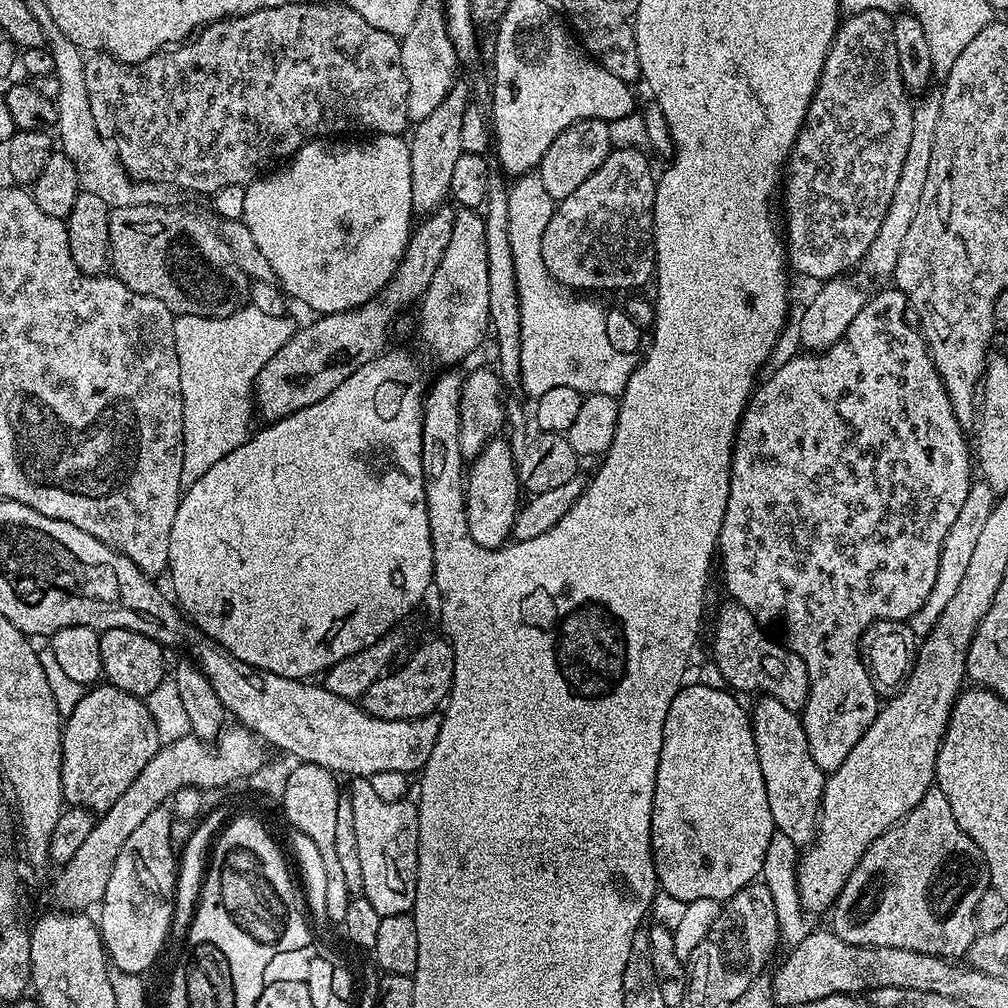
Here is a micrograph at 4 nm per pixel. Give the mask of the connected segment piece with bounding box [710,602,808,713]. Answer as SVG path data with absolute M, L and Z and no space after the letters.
M728 602L728 605L716 616L716 625L712 628L712 656L711 663L718 666L721 678L729 689L741 688L744 692L756 692L772 696L782 706L786 706L791 712L799 713L804 707L808 697L808 675L806 674L806 662L798 658L789 648L784 647L779 639L773 638L760 623L742 605L735 602Z

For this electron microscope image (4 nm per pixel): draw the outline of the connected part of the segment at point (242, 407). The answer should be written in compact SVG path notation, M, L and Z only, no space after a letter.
M241 306L229 316L176 316L174 338L176 339L178 366L182 378L182 434L184 435L181 489L186 490L190 486L194 486L194 482L198 482L198 478L202 478L202 474L206 474L206 470L210 470L210 466L217 464L221 458L226 458L226 454L230 454L230 450L238 450L238 446L242 446L248 440L250 429L253 427L251 424L252 416L254 420L254 385L258 374L262 370L262 366L266 366L266 362L270 362L270 358L274 358L274 354L278 354L278 350L282 350L282 346L286 346L286 342L296 333L298 327L297 321L288 319L287 315L266 314L264 311L251 306Z

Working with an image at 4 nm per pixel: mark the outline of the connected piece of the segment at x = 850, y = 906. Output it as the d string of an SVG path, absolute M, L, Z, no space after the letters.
M935 786L922 802L910 810L890 830L886 830L862 854L831 909L831 931L851 944L871 948L901 948L931 956L960 958L977 938L976 907L986 887L986 869L978 846L958 826L946 794Z

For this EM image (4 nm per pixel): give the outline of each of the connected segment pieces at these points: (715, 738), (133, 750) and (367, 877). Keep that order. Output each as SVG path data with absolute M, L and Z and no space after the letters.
M699 682L685 683L680 693L670 702L670 710L666 714L666 726L662 738L662 754L658 758L658 774L656 789L652 803L652 865L656 867L656 883L668 896L673 896L679 902L710 898L727 902L731 896L738 894L748 884L757 879L756 876L766 867L766 848L770 844L776 823L770 814L770 802L766 802L766 782L762 782L762 766L758 766L758 750L752 733L752 721L747 707L743 708L732 696L731 691L724 688L706 686Z
M107 682L83 693L62 724L62 794L69 805L102 814L142 774L142 766L162 747L147 703Z
M367 776L351 777L347 783L347 799L354 810L354 839L358 841L362 866L363 896L378 910L380 917L411 913L418 874L418 807L408 798L398 802L378 798Z

